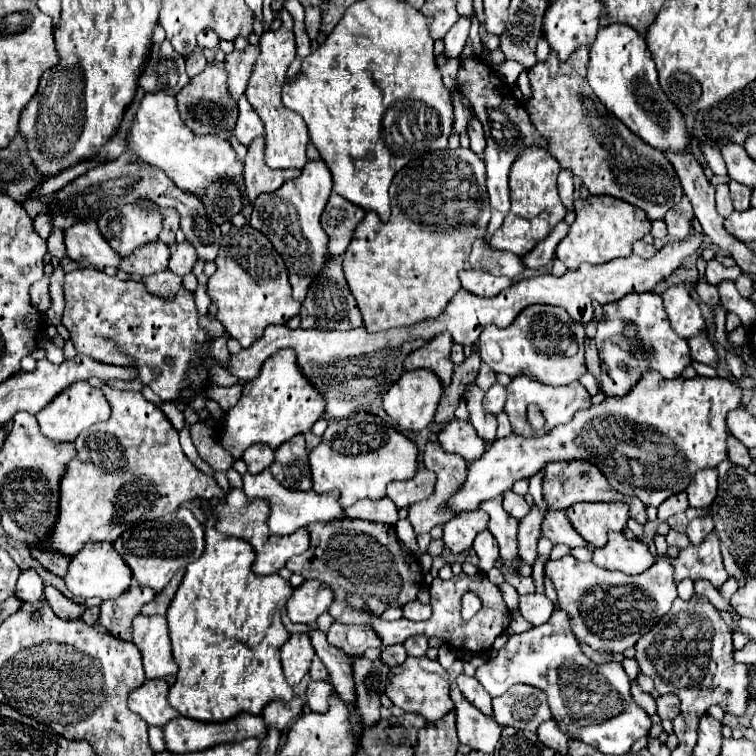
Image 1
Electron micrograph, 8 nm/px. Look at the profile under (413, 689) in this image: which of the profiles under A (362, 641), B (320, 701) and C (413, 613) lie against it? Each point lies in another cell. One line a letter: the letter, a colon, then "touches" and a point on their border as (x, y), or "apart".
A: apart
B: apart
C: apart

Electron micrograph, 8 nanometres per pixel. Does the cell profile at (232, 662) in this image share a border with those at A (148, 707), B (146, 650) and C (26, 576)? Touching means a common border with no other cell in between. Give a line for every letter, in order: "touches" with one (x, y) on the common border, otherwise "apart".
A: touches (169, 702)
B: touches (170, 645)
C: apart

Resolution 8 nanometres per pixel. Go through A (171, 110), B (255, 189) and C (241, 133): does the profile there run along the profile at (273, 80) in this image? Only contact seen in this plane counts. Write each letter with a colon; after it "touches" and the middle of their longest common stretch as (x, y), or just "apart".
A: apart
B: touches (264, 157)
C: touches (256, 113)

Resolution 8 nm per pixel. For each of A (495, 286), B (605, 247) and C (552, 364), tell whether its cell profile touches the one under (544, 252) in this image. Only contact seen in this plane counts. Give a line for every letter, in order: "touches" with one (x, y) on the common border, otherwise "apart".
A: apart
B: touches (560, 241)
C: apart

